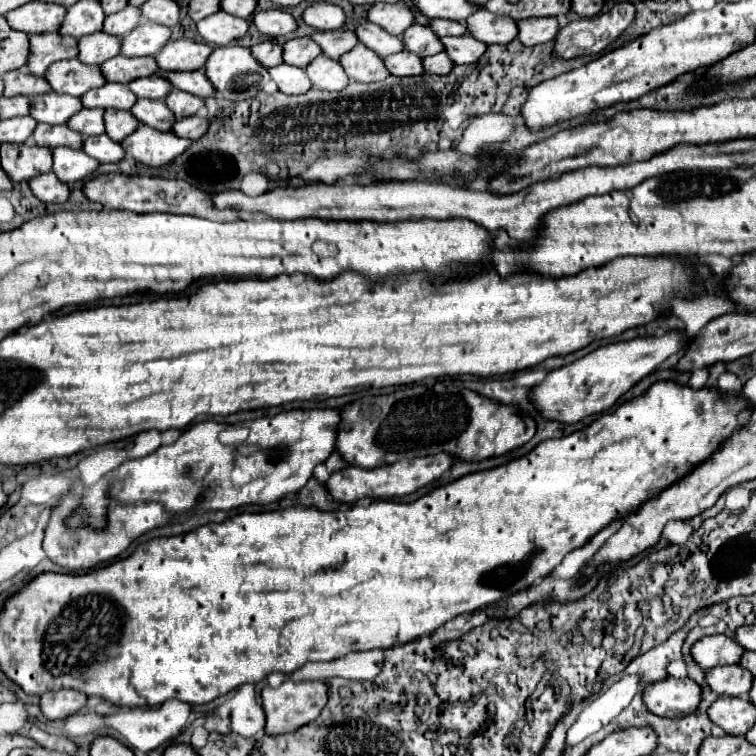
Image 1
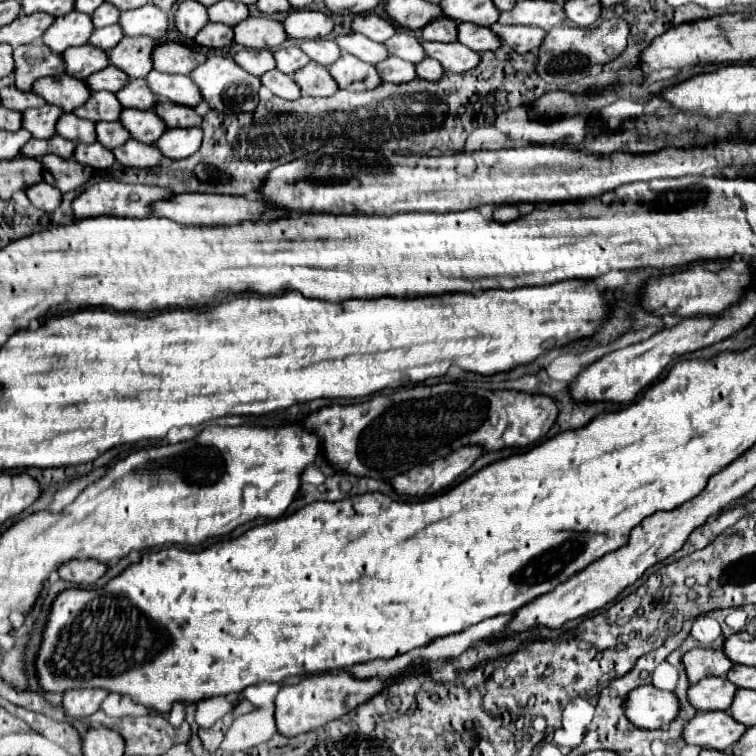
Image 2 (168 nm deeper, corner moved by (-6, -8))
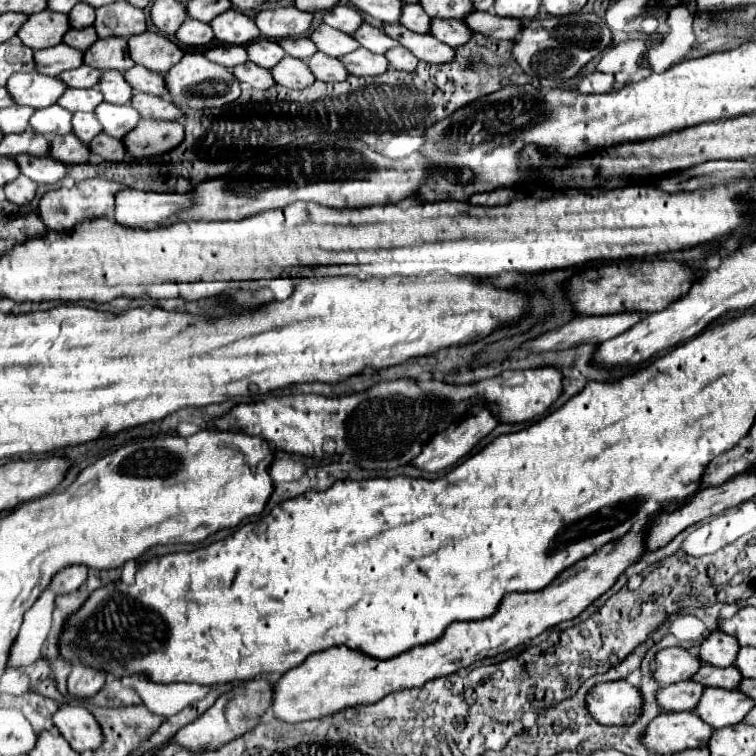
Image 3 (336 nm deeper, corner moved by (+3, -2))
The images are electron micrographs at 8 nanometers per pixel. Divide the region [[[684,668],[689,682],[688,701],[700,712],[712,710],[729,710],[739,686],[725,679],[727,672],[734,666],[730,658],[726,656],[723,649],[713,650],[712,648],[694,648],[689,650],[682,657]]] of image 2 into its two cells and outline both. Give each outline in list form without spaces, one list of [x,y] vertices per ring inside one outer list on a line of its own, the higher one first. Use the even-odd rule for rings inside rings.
[[[694,648],[682,657],[686,675],[691,685],[697,684],[702,678],[715,676],[726,677],[727,672],[734,666],[723,649]]]
[[[710,676],[690,686],[688,701],[700,712],[729,710],[738,690],[739,686],[725,677]]]

